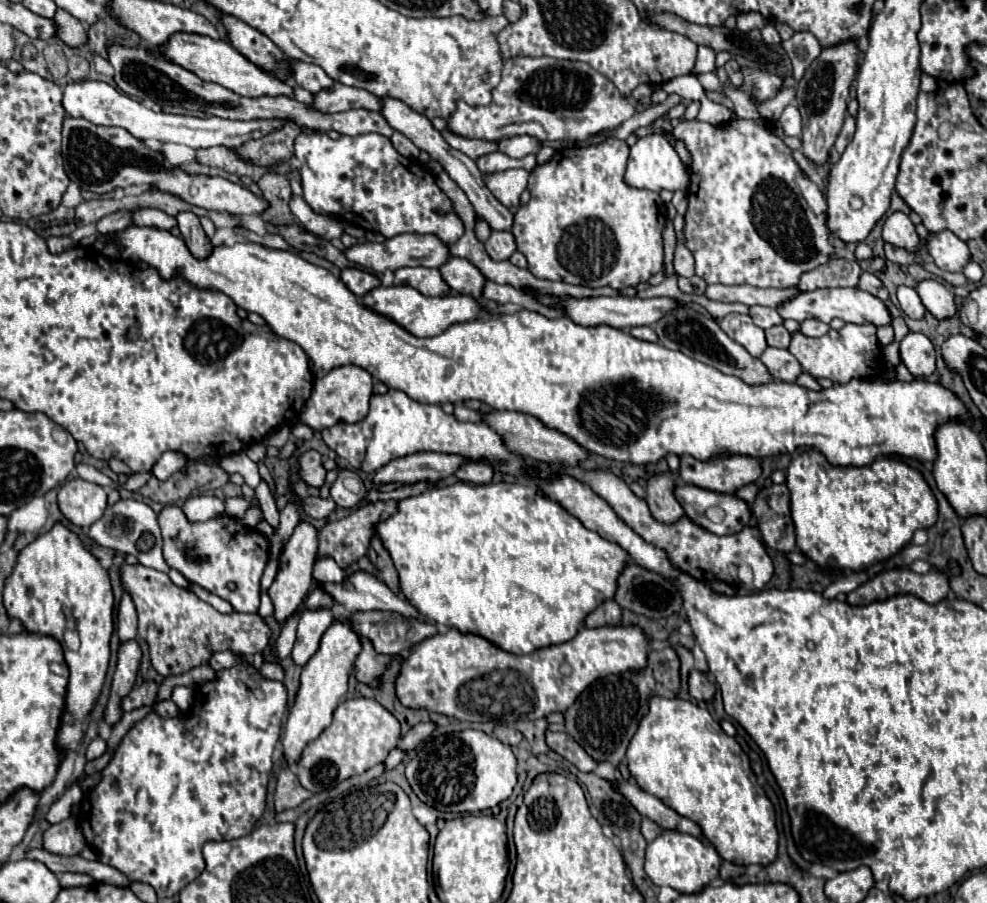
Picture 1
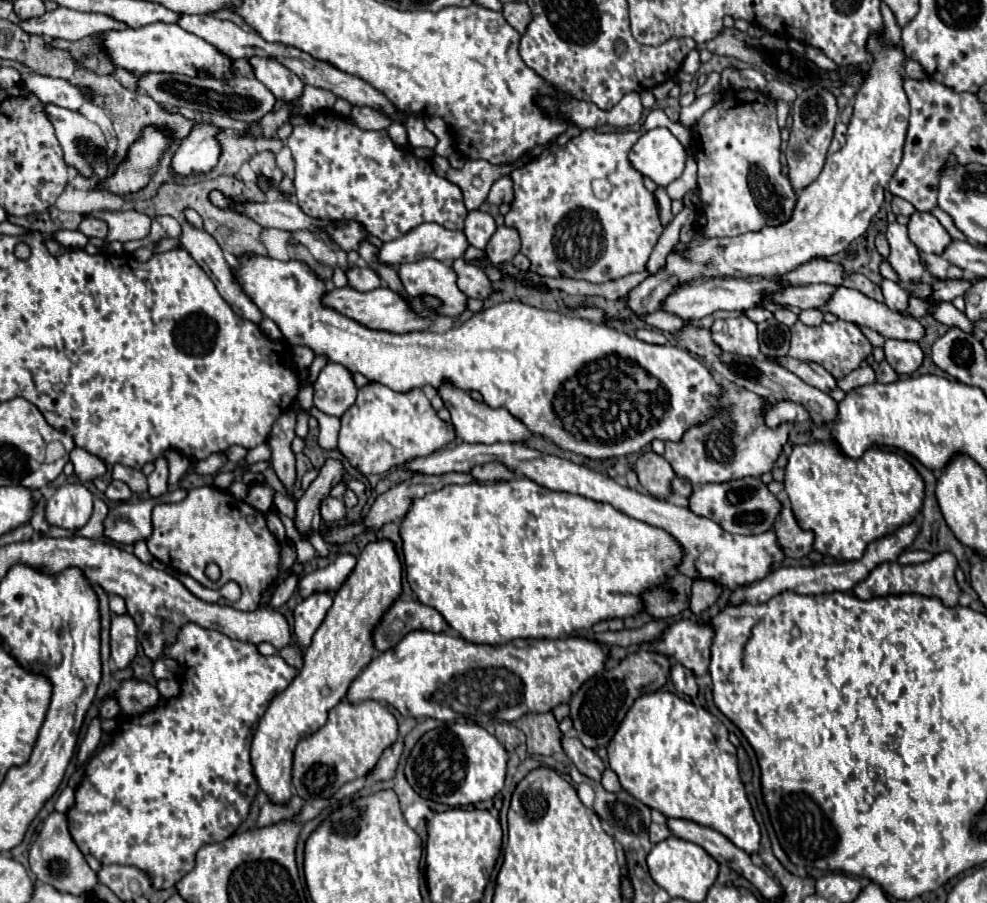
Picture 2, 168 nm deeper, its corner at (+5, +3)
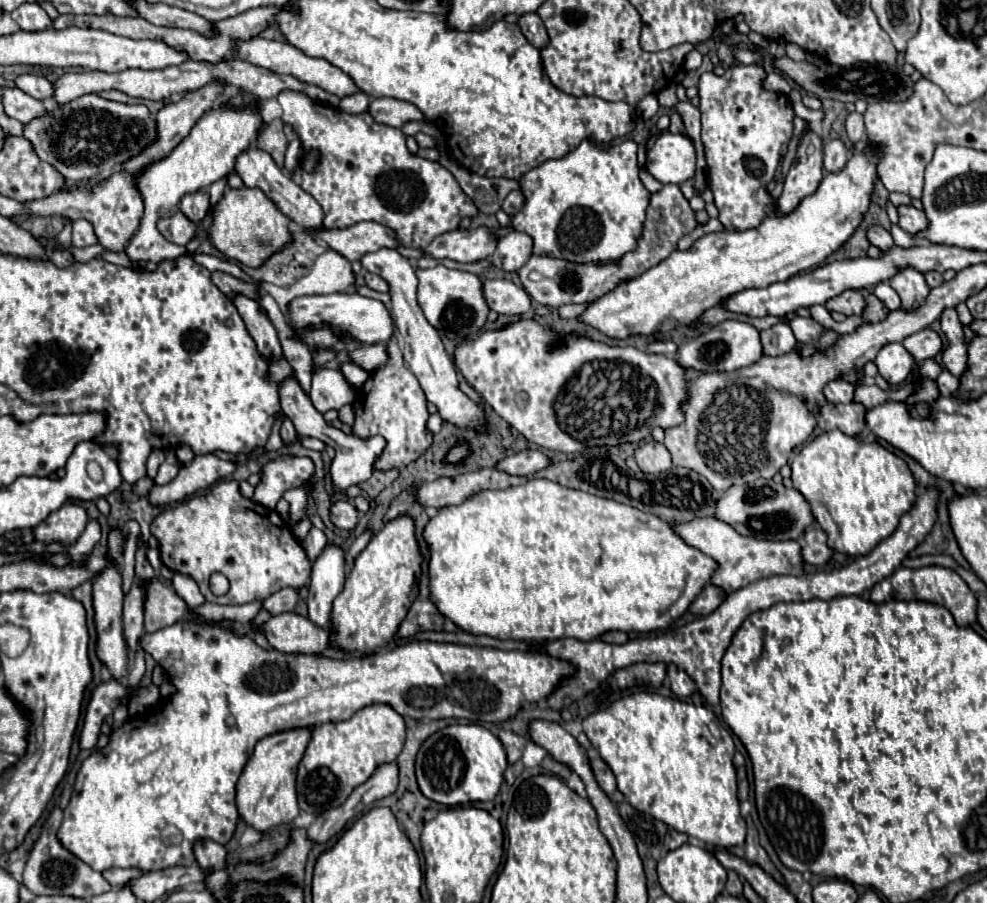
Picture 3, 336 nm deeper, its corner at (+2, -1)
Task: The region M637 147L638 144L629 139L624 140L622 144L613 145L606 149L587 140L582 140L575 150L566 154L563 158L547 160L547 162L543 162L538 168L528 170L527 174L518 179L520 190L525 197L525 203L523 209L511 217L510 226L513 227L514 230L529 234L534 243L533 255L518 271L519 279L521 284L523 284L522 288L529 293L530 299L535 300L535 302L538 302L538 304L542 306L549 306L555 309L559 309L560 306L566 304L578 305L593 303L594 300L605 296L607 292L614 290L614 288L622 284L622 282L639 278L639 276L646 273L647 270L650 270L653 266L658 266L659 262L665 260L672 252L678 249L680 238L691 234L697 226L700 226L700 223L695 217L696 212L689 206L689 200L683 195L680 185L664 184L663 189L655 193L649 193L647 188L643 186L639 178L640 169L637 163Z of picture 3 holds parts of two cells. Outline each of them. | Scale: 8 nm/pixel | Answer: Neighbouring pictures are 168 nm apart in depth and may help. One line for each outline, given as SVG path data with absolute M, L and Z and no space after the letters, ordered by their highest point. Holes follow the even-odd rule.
M629 139L606 149L582 140L575 150L563 158L547 160L538 168L528 170L518 179L525 203L523 209L511 217L510 226L531 236L535 255L578 263L618 262L626 252L635 250L650 200L650 193L639 178L637 147L638 144Z
M664 184L659 192L650 193L642 234L638 238L635 250L626 252L618 262L605 263L578 263L533 254L518 271L522 288L529 293L530 299L542 306L555 309L566 304L593 303L622 282L639 278L677 250L679 239L691 234L700 226L695 213L689 206L689 200L683 195L680 185Z

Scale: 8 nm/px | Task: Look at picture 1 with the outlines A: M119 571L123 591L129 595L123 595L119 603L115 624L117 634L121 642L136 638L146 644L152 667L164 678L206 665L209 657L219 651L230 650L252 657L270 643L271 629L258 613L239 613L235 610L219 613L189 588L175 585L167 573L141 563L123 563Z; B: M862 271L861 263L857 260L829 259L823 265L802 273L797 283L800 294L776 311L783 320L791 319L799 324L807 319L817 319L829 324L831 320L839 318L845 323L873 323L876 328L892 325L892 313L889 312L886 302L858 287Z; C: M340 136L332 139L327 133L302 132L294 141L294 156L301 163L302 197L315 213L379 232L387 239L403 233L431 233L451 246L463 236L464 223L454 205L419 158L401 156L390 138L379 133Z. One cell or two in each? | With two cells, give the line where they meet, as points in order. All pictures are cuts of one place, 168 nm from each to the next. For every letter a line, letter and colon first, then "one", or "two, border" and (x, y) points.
A: two, border (129, 595), (137, 616), (136, 637)
B: two, border (857, 286), (824, 287), (800, 292)
C: one

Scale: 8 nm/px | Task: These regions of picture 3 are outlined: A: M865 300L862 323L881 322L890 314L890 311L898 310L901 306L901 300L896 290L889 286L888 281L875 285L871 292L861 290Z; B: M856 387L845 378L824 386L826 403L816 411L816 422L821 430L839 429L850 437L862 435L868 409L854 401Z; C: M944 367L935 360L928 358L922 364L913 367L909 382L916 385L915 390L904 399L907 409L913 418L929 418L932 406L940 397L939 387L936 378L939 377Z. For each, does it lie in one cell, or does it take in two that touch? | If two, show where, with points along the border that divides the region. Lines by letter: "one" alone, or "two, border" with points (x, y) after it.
A: two, border (871, 291), (880, 301), (889, 311)
B: two, border (853, 401), (836, 404), (829, 401), (826, 402)
C: two, border (920, 364), (919, 374), (935, 380)

